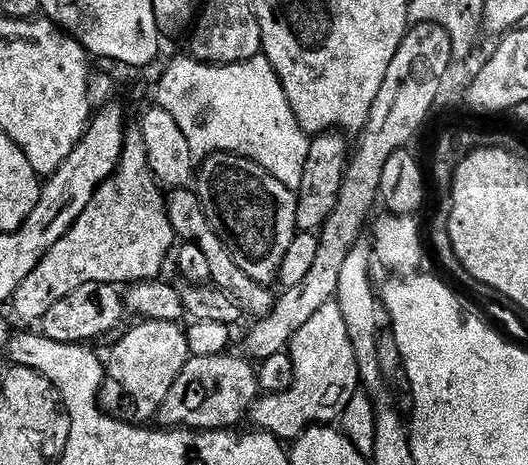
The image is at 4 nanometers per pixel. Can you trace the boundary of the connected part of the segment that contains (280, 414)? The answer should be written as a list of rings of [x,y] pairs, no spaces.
[[[338,302],[321,305],[321,309],[313,313],[313,318],[293,337],[289,354],[295,374],[292,387],[260,398],[253,411],[253,419],[255,415],[259,422],[258,430],[280,441],[294,441],[311,427],[342,420],[345,405],[361,391],[353,341],[349,341],[349,329],[345,317],[341,317]]]

